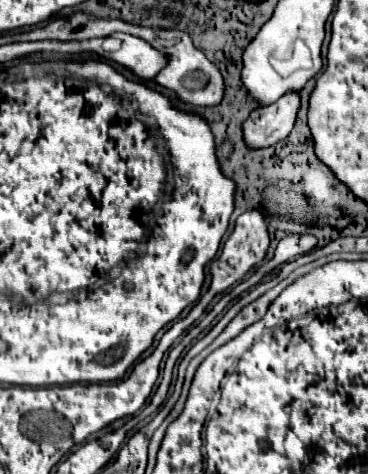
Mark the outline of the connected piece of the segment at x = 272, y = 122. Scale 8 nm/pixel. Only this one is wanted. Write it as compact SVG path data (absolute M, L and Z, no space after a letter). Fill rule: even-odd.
M298 92L286 94L270 106L256 108L242 124L244 142L248 148L260 150L270 148L276 142L284 140L294 128L296 112L300 108Z

